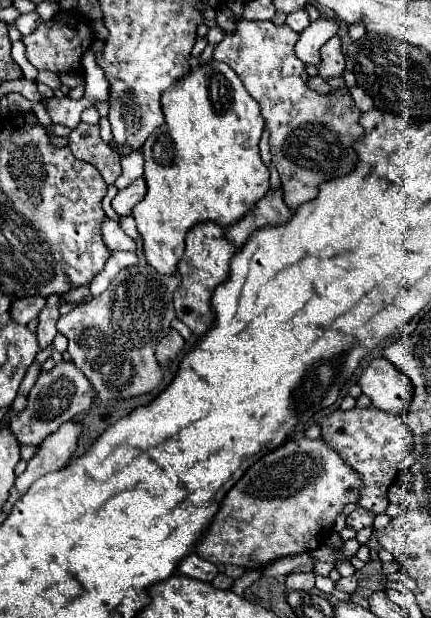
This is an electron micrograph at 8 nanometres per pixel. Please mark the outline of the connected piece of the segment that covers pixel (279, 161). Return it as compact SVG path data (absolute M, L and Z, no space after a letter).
M240 20L236 24L236 30L224 36L224 40L214 48L214 60L228 64L238 74L250 96L260 104L262 118L270 132L272 162L280 172L284 202L290 210L296 210L300 204L312 200L318 194L318 186L322 182L350 174L358 166L358 154L354 144L358 138L364 136L364 128L358 124L362 112L356 108L348 88L338 88L330 94L318 94L308 86L310 76L306 72L306 66L294 56L296 42L298 34L286 24L274 26L272 22Z

